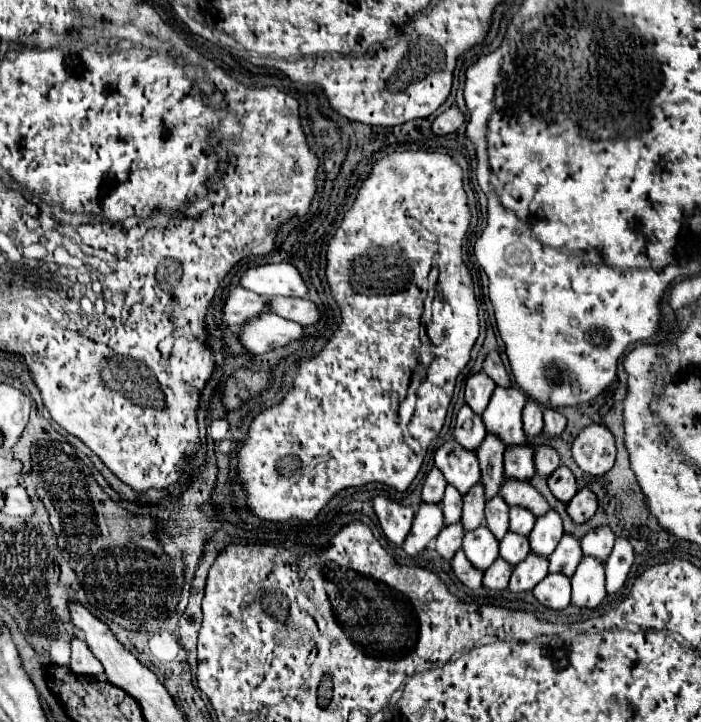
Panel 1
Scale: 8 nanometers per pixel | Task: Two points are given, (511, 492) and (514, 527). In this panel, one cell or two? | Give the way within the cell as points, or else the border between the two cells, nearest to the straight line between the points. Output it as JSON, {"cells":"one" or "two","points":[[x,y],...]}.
{"cells":"two","points":[[510,508],[514,506],[523,507],[524,510],[530,511],[532,513],[532,516],[535,516],[536,518]]}

